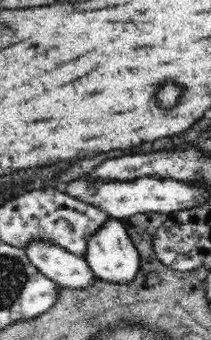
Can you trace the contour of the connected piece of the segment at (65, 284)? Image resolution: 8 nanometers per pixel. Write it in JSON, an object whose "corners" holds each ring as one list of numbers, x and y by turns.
{"corners":[[33,243,26,250,32,265,60,289,84,292,98,280,84,257,74,256,65,248,50,243]]}

